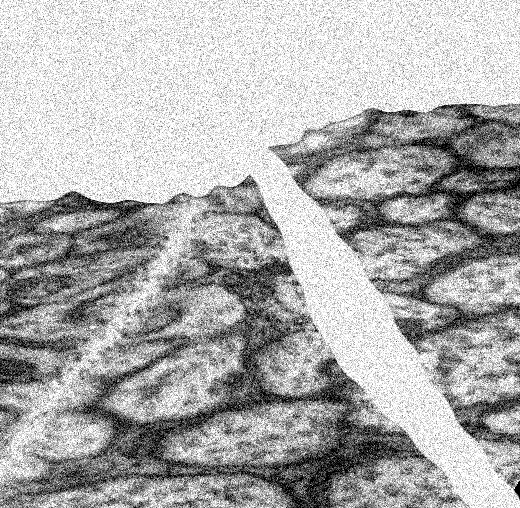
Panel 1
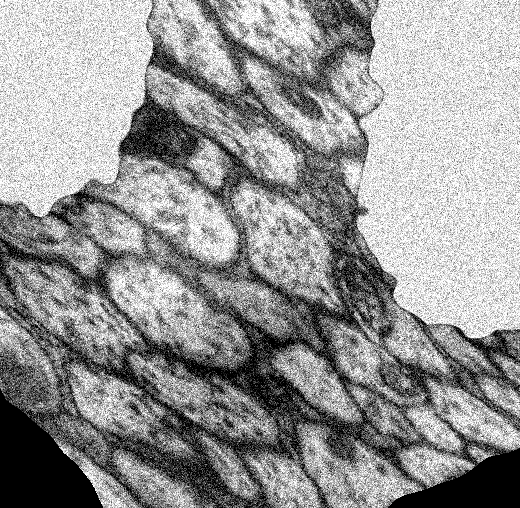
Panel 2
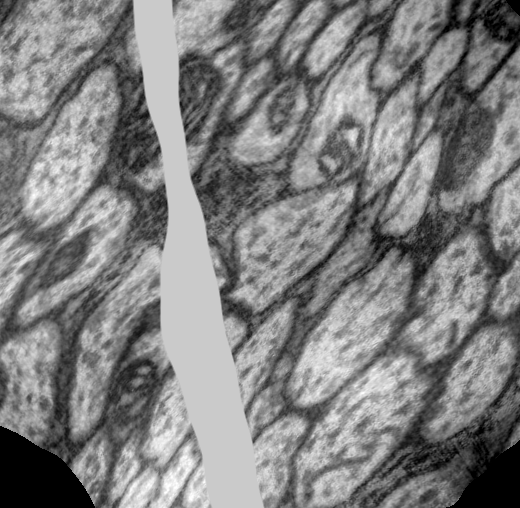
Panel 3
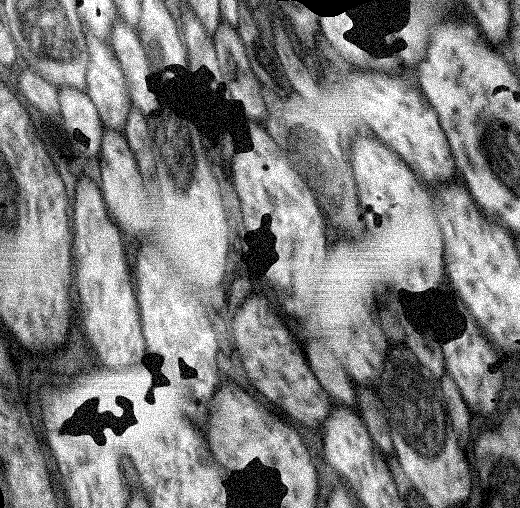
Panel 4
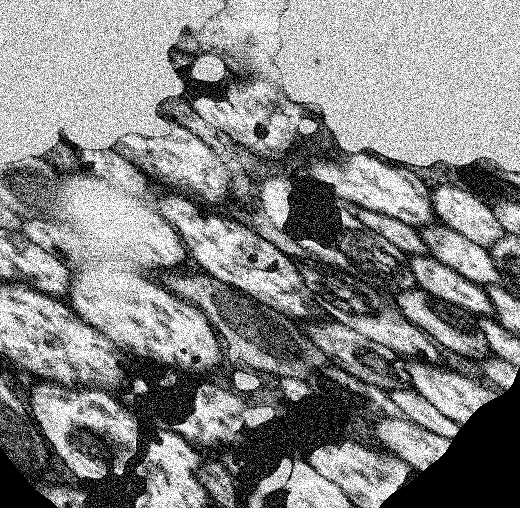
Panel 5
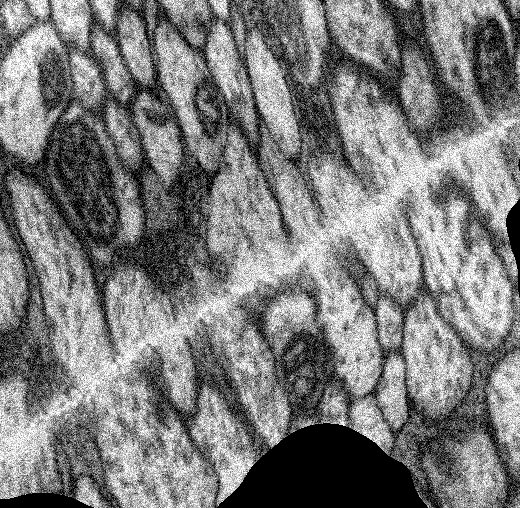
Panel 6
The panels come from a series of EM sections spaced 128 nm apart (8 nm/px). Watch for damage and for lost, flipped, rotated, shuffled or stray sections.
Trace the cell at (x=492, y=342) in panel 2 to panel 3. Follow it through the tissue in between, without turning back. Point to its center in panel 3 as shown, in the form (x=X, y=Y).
(x=312, y=14)

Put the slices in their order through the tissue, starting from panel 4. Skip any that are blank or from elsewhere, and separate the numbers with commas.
4, 5, 1, 2, 3, 6

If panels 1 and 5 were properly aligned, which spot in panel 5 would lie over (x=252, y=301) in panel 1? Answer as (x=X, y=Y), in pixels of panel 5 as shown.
(x=258, y=185)

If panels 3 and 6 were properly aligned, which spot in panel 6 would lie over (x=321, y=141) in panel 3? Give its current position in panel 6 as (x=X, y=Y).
(x=194, y=111)

